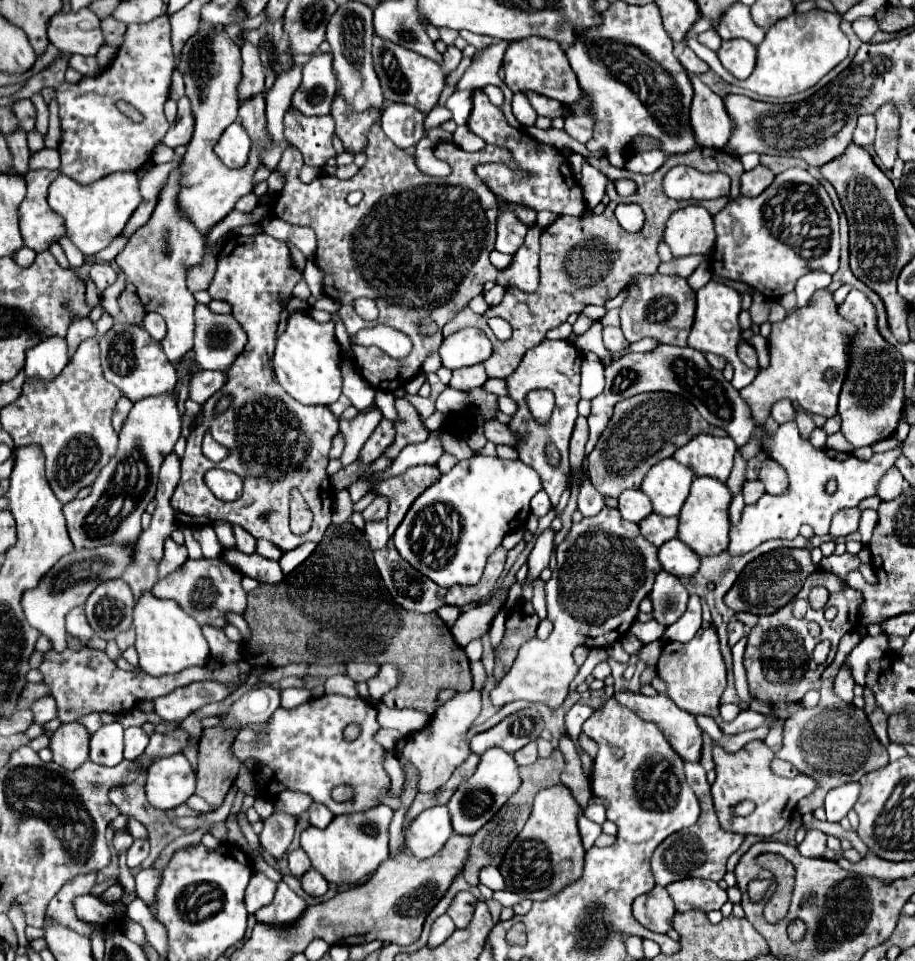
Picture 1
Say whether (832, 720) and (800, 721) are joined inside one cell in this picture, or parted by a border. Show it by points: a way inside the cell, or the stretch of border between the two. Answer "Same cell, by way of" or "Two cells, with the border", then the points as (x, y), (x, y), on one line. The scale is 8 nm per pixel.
Same cell, by way of (816, 719)

